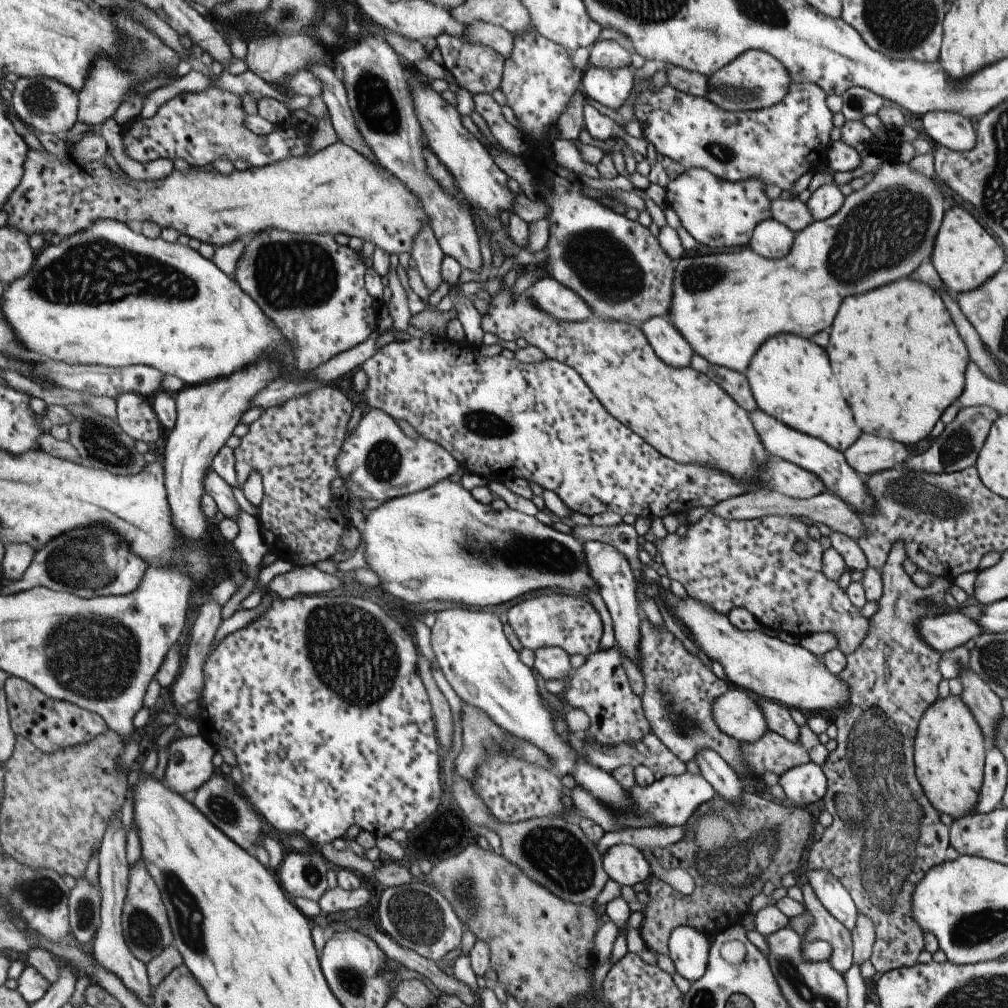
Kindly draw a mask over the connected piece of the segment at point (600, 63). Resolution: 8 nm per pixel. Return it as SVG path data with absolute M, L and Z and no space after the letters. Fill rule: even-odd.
M602 40L591 45L588 66L602 69L631 68L631 50L618 40Z

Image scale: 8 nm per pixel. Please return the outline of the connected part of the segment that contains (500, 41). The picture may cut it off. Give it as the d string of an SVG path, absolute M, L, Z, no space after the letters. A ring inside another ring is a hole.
M473 21L464 26L460 40L493 49L506 59L512 47L512 38L513 34L508 33L501 26L483 21Z

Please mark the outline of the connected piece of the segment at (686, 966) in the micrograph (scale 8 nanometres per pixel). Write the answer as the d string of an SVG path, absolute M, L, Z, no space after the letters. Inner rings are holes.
M683 924L675 926L667 938L670 965L689 983L705 972L710 947L708 938L704 932Z

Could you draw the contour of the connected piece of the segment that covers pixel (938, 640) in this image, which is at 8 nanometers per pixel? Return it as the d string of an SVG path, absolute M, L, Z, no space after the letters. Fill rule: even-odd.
M961 611L945 612L939 616L920 619L918 633L933 650L942 653L981 635L982 628L975 619L967 617Z

